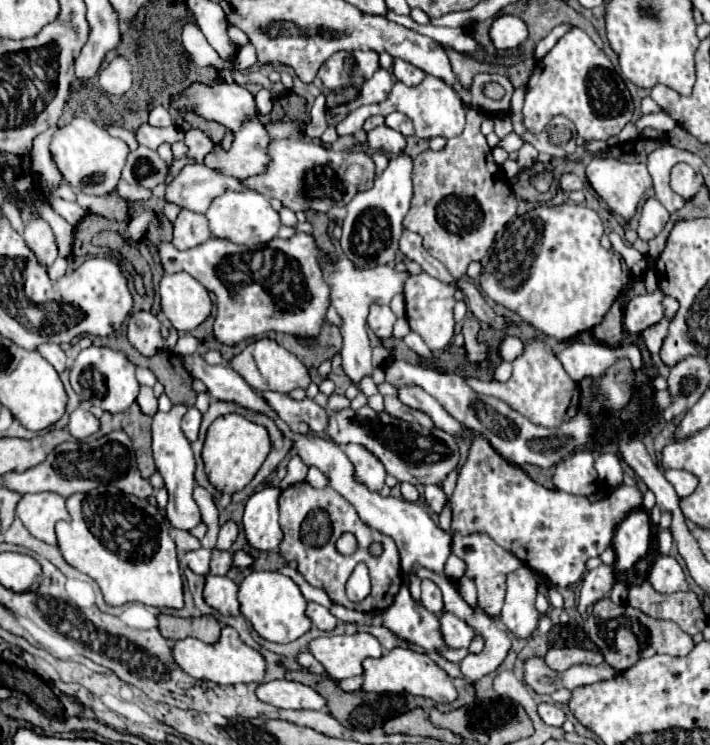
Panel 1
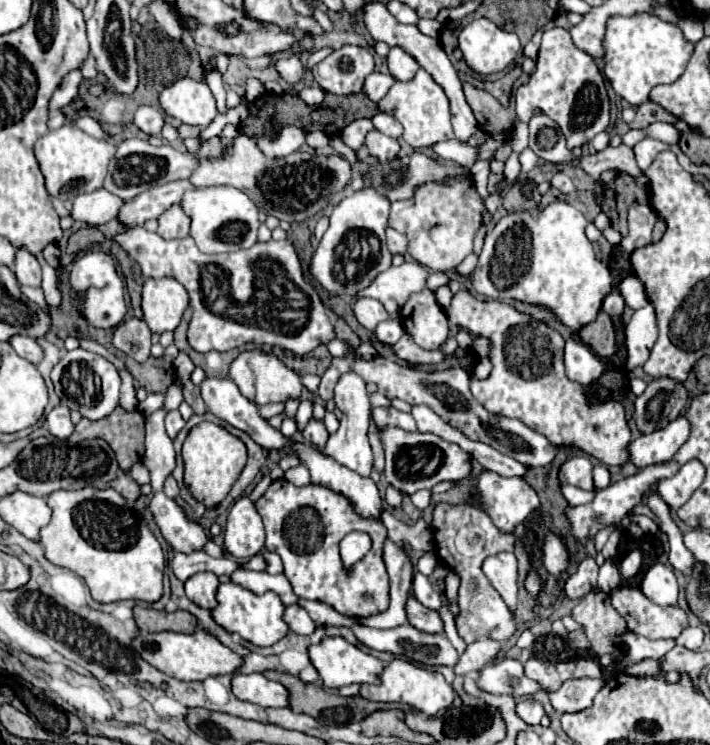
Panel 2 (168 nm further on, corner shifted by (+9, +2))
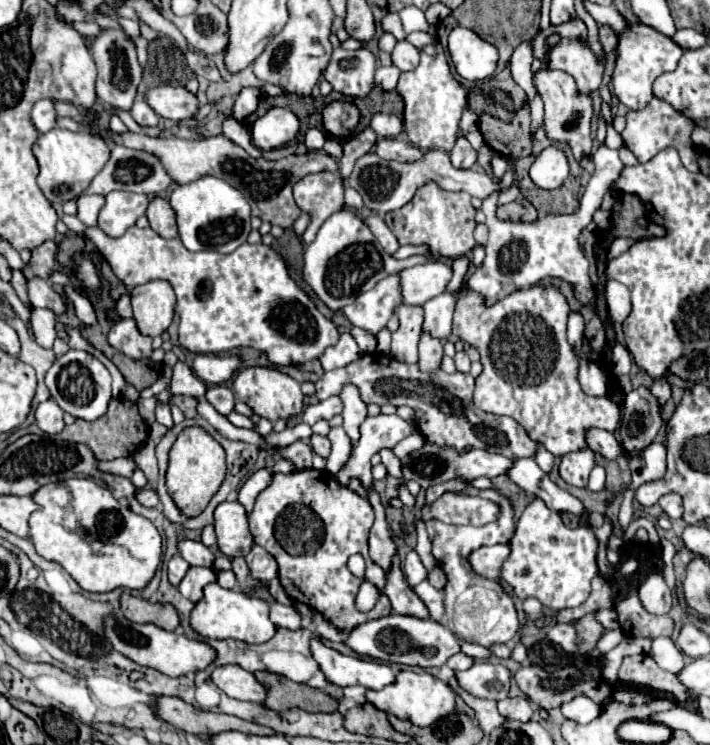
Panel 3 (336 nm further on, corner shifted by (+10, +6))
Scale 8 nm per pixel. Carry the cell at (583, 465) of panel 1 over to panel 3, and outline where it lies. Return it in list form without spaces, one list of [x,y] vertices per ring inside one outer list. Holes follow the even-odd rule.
[[[588,448],[564,454],[560,460],[560,476],[568,484],[574,484],[580,488],[588,484],[588,474],[592,468],[594,468],[594,454]]]

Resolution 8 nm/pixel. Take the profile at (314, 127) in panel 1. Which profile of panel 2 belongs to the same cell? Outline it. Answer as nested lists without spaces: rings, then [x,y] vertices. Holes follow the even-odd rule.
[[[320,87],[304,88],[301,92],[283,91],[282,94],[294,94],[310,106],[320,105],[326,92]]]

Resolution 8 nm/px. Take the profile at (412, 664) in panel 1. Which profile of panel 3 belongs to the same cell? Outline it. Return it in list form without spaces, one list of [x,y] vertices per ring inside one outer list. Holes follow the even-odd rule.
[[[400,670],[396,674],[396,680],[382,690],[368,690],[366,698],[370,704],[374,704],[378,710],[384,710],[388,714],[396,714],[398,718],[406,718],[416,726],[430,726],[438,718],[448,716],[454,712],[454,692],[446,682],[440,678],[428,674],[428,672],[414,672],[414,670]]]

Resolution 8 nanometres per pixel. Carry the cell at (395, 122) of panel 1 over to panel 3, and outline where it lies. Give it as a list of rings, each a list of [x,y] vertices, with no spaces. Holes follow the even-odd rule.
[[[374,114],[370,120],[370,128],[380,138],[394,138],[402,132],[402,120],[394,114]]]

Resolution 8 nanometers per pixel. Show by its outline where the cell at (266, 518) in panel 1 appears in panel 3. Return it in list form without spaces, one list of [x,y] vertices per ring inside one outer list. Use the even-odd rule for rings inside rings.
[[[222,502],[214,512],[214,528],[218,536],[218,548],[226,556],[246,556],[254,546],[254,538],[248,526],[248,512],[238,502]]]

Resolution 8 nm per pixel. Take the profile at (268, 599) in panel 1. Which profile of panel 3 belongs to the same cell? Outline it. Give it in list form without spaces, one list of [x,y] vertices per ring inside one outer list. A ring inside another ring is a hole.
[[[212,582],[204,588],[204,598],[194,606],[190,624],[198,634],[206,638],[234,638],[248,644],[262,644],[276,634],[276,626],[272,624],[268,610],[270,604],[266,600],[248,596],[240,590],[228,590],[222,588],[218,582]]]

